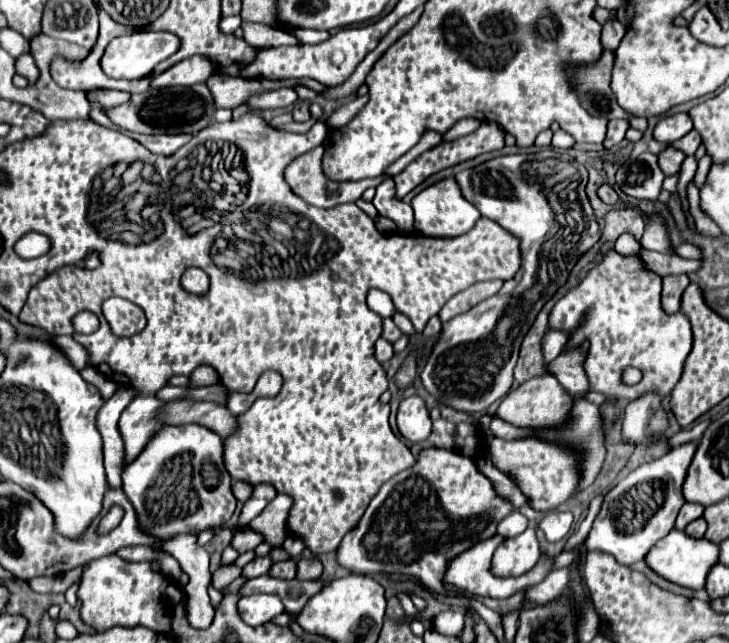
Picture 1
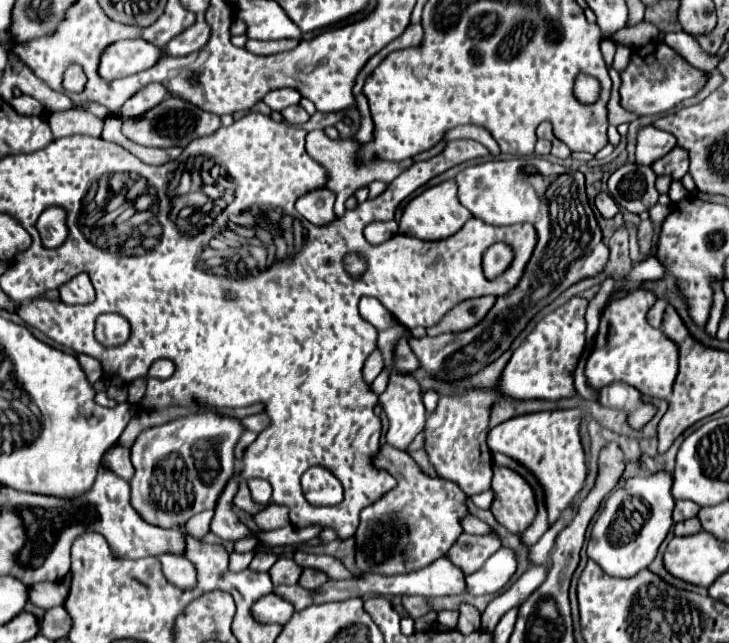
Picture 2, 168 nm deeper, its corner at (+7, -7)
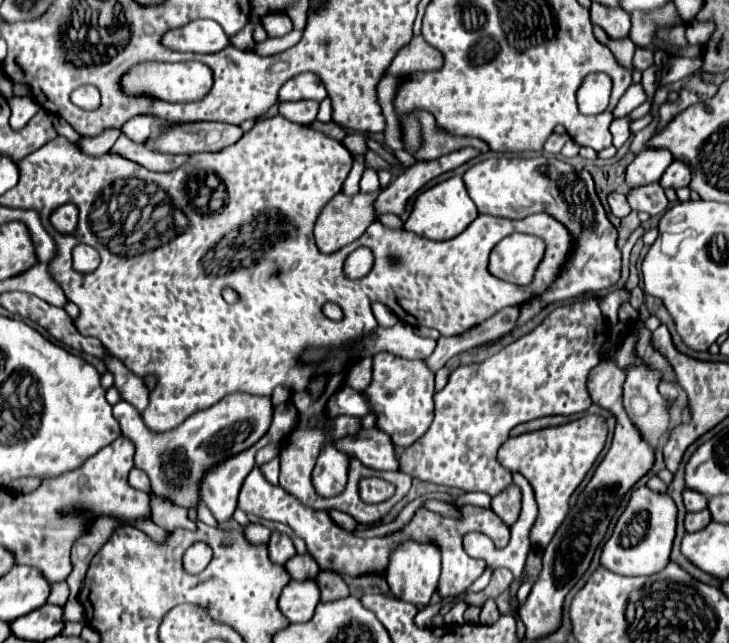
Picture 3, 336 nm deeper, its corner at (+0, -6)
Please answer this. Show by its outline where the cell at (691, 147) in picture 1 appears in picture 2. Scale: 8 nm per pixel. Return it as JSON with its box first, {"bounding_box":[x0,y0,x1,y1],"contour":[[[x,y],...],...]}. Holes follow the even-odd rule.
{"bounding_box":[652,148,688,180],"contour":[[[674,148],[668,152],[668,156],[656,160],[652,164],[652,170],[656,176],[670,176],[672,180],[682,180],[682,176],[688,172],[688,154],[680,148]]]}

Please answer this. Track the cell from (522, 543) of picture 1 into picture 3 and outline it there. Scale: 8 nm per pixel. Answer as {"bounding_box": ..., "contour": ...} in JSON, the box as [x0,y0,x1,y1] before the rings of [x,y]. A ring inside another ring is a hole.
{"bounding_box":[445,601,469,625],"contour":[[[465,601],[455,603],[455,605],[451,607],[451,611],[445,615],[445,623],[449,623],[449,625],[463,625],[463,613],[465,613],[467,607],[469,607],[469,605],[467,605]]]}

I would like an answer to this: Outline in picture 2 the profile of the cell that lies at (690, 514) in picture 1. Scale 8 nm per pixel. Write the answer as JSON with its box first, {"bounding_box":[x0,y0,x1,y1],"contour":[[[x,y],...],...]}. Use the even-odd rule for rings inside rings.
{"bounding_box":[674,500,700,522],"contour":[[[676,500],[676,508],[674,508],[674,522],[682,522],[682,520],[688,520],[690,516],[696,516],[700,510],[698,504],[694,502],[688,502],[688,500]]]}

